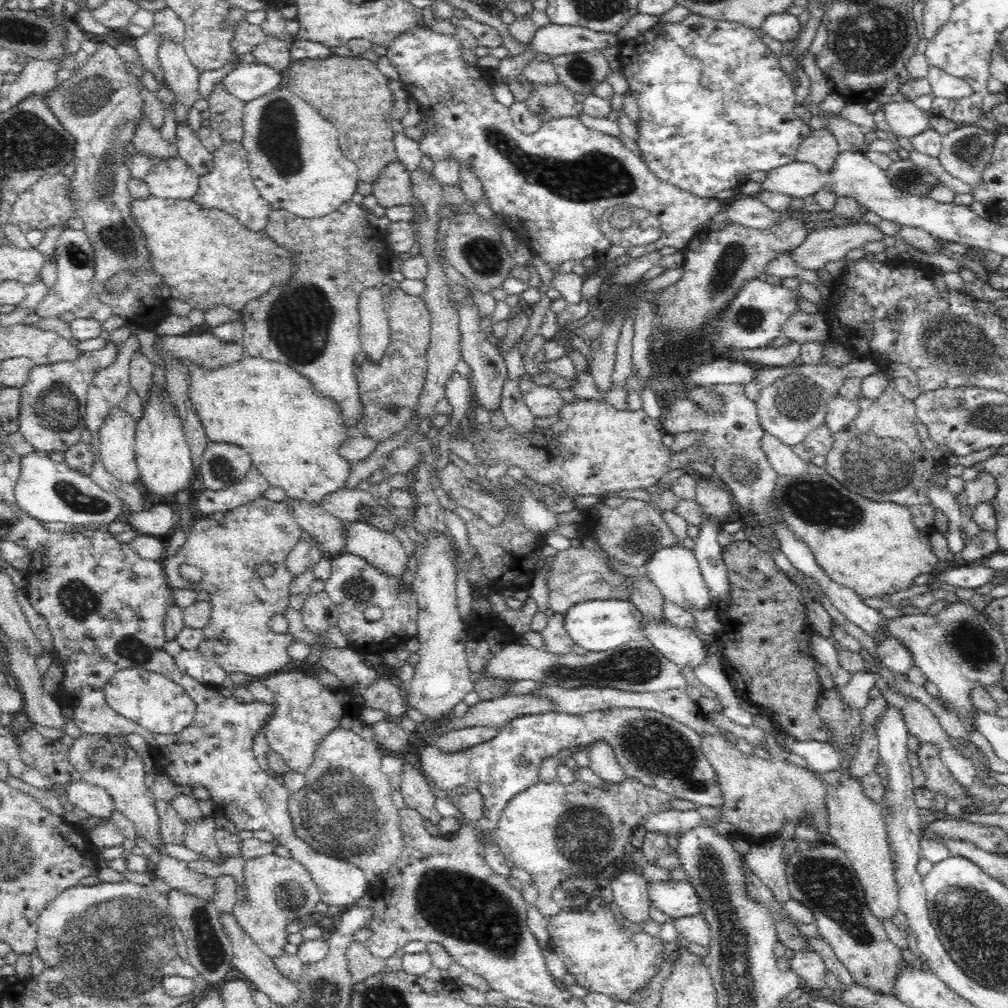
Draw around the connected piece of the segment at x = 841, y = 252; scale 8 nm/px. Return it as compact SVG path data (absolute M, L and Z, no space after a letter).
M866 223L810 230L804 242L789 251L794 263L806 270L822 269L827 262L842 260L850 250L866 242L882 240L881 228Z

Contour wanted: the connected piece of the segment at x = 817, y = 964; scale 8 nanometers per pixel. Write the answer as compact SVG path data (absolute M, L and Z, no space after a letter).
M800 950L789 958L790 970L797 975L803 985L810 989L826 987L827 968L822 957L814 950Z

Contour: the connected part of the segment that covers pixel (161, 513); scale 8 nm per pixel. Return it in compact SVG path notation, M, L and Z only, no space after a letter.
M165 503L139 512L127 510L122 514L122 519L131 524L139 534L165 537L168 532L174 529L176 515L170 504Z

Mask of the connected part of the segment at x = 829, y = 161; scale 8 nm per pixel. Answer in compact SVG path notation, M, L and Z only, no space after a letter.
M827 129L813 130L798 149L796 161L816 165L824 175L832 168L840 154L838 141Z

